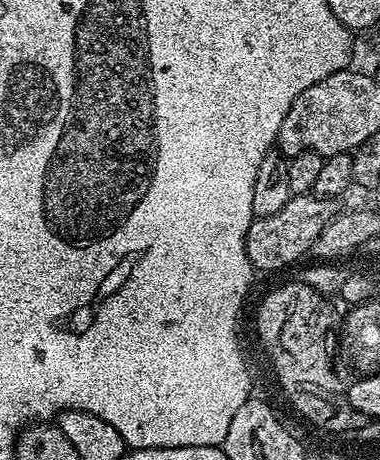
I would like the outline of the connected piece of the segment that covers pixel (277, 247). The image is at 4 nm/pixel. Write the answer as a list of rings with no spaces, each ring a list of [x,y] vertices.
[[[294,195],[287,204],[279,207],[275,215],[253,220],[249,224],[245,246],[254,270],[285,269],[295,264],[304,253],[308,254],[315,239],[319,239],[323,227],[327,227],[329,220],[335,216],[332,203],[325,200],[329,199],[321,195]]]

